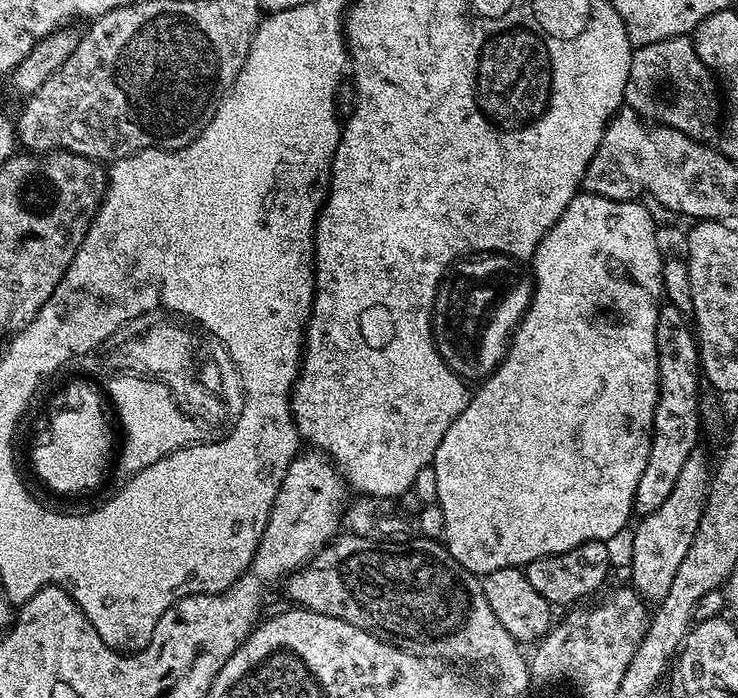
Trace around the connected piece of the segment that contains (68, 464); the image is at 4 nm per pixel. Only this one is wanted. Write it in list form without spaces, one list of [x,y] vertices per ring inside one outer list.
[[[79,379],[70,381],[65,392],[53,394],[52,401],[45,406],[44,413],[28,432],[28,460],[37,478],[50,491],[65,492],[68,496],[98,487],[114,456],[114,416],[109,401],[96,381]]]

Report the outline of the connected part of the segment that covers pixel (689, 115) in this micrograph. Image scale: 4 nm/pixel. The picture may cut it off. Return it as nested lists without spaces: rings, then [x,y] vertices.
[[[688,36],[641,44],[633,51],[624,104],[645,121],[673,128],[697,142],[711,141],[722,120],[722,108],[716,105],[716,96],[718,100],[714,77],[696,57]]]

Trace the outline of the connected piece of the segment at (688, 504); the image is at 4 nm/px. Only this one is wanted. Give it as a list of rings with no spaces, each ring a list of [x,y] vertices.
[[[669,500],[662,502],[662,506],[658,506],[658,510],[654,510],[654,514],[639,517],[638,525],[633,531],[633,560],[630,567],[632,574],[631,587],[636,595],[644,602],[659,602],[669,593],[670,584],[674,580],[674,574],[678,571],[678,566],[685,558],[688,548],[690,548],[691,538],[695,530],[698,529],[699,519],[703,514],[703,500]]]

